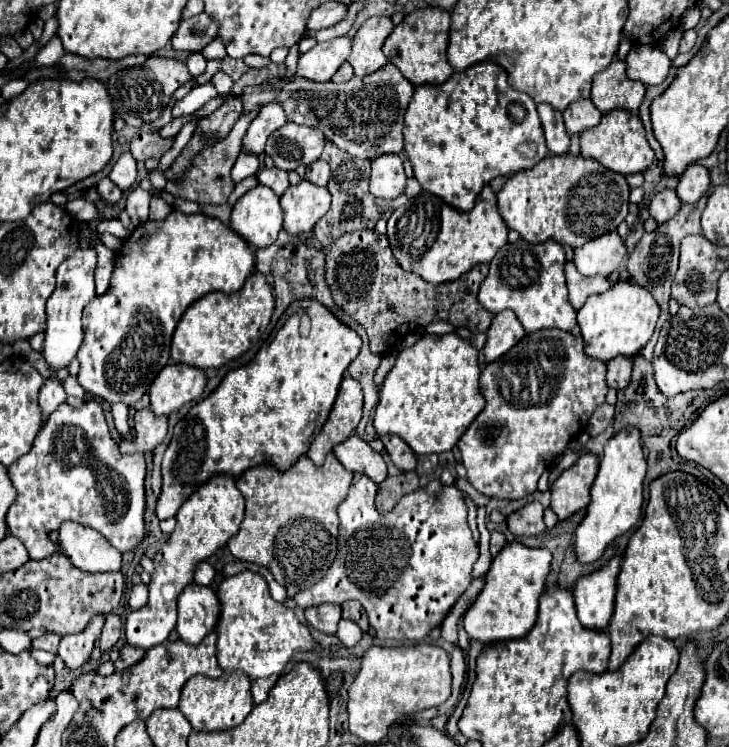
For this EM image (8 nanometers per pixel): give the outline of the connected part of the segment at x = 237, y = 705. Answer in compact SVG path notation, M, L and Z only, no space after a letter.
M244 671L224 673L218 679L210 679L210 677L202 677L202 675L188 679L188 683L182 687L180 705L178 705L178 709L190 721L194 731L232 729L246 719L246 715L252 711L252 707L254 707L254 701L252 701L252 693L250 693L250 679Z

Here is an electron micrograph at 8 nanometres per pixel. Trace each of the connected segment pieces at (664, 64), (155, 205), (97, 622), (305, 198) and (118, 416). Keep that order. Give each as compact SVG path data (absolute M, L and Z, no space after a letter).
M634 45L626 57L626 73L630 79L642 81L646 85L658 85L666 79L670 69L670 59L652 45Z
M160 197L150 199L150 219L162 221L170 211L172 211L172 207L164 199L160 199Z
M94 615L94 619L90 619L90 623L86 625L84 631L62 637L60 647L58 647L58 657L66 663L68 669L72 669L72 671L80 669L88 661L94 641L102 633L104 619L106 619L104 615Z
M308 179L298 185L290 185L280 197L284 209L284 229L290 235L306 235L330 209L330 193L326 187L318 187Z
M124 403L112 405L112 415L114 415L114 421L116 421L116 429L122 435L126 435L128 429L130 429L130 425L128 425L128 405L124 405Z

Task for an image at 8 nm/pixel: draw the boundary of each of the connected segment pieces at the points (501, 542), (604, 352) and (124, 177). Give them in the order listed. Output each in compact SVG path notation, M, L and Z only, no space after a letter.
M490 531L490 555L496 557L504 545L506 545L504 535L500 531Z
M632 281L614 283L608 291L590 297L588 303L578 311L578 325L582 329L586 355L602 361L610 361L616 355L638 355L650 341L658 315L660 307L656 299L642 285Z
M122 153L120 159L116 161L116 165L110 171L110 179L122 189L126 191L134 181L136 181L136 161L130 153Z

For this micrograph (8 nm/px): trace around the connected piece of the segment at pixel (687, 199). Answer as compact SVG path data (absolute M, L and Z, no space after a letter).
M690 165L680 175L676 193L684 203L696 203L710 189L710 173L702 165Z

